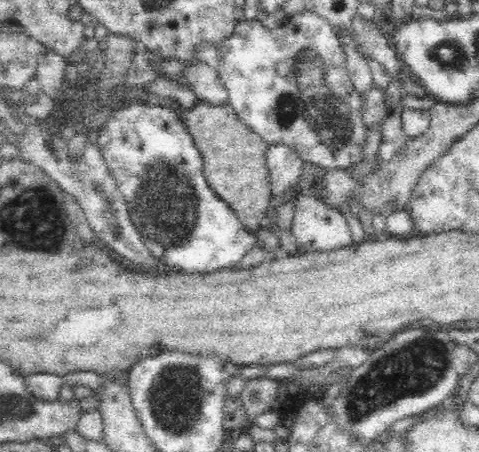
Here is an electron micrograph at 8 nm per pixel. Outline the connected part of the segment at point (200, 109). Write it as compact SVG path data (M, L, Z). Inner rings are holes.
M199 100L192 109L187 109L185 116L185 128L201 154L201 171L207 187L227 202L247 231L253 232L264 221L272 197L272 181L266 162L268 141L255 133L228 101L211 104Z

